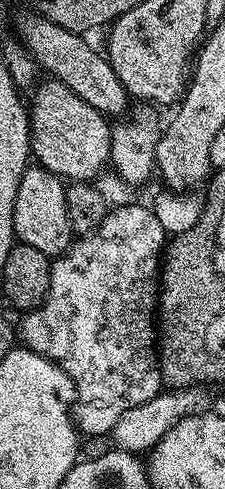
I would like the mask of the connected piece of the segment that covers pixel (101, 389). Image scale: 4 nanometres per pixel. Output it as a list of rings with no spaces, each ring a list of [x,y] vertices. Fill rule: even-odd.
[[[130,203],[127,207],[107,210],[104,221],[90,235],[75,238],[70,248],[53,260],[50,269],[50,284],[45,299],[37,307],[27,310],[20,323],[20,339],[29,351],[40,353],[45,359],[51,359],[73,381],[76,388],[76,426],[83,436],[108,434],[113,432],[116,421],[120,421],[128,409],[136,409],[136,405],[144,405],[152,397],[163,390],[161,369],[159,367],[159,348],[156,346],[156,308],[159,306],[160,264],[163,260],[164,244],[168,233],[162,227],[162,219],[154,216],[146,207],[138,203]]]

